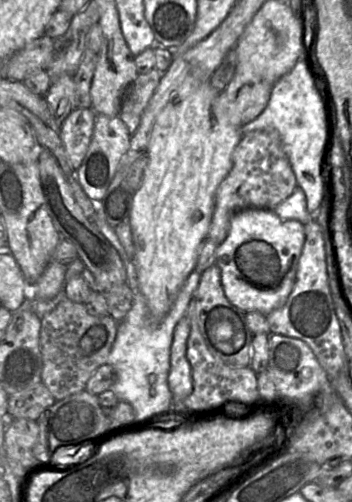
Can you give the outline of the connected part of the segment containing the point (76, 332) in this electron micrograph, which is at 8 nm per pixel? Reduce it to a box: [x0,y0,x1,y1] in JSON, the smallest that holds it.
[40,297,118,401]

